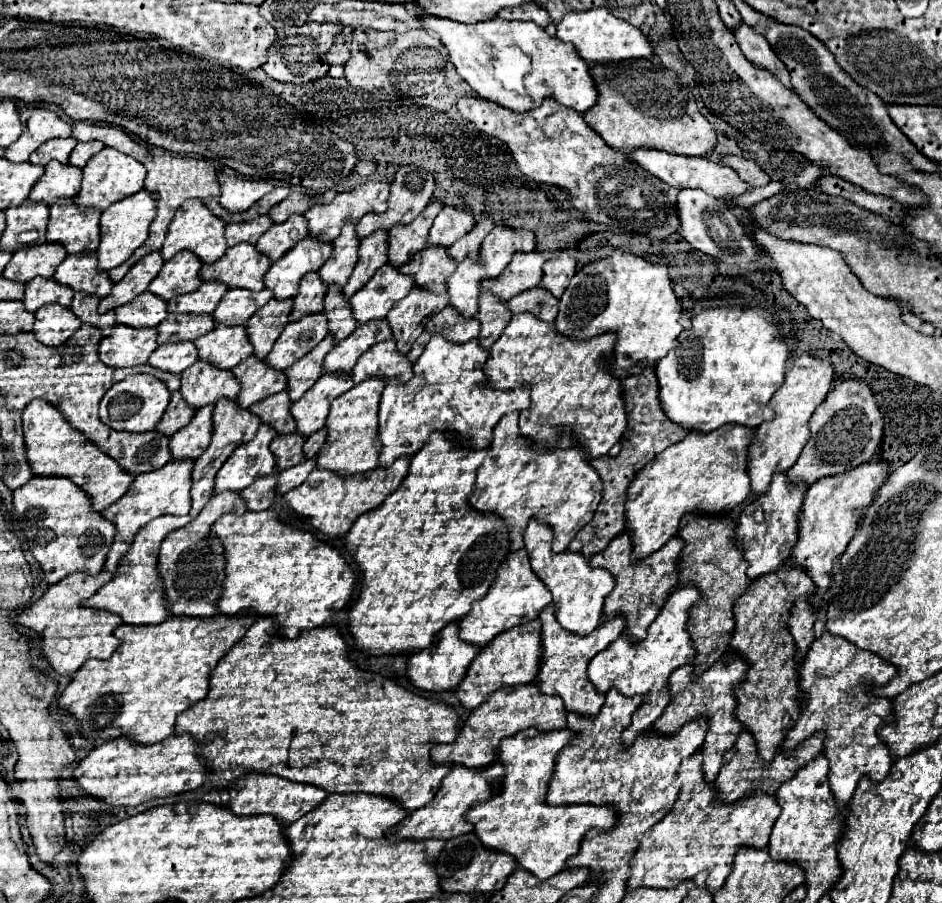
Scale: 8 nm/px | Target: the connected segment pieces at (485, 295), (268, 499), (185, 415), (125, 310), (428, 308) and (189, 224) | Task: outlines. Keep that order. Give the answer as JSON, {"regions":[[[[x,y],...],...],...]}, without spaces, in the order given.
{"regions":[[[[482,291],[480,295],[480,309],[478,309],[478,321],[482,325],[480,331],[480,343],[482,347],[490,347],[498,335],[502,335],[502,331],[506,329],[506,325],[512,319],[512,311],[508,309],[506,301],[500,301],[498,297],[492,297],[492,293]]],[[[274,469],[272,475],[256,479],[248,489],[242,491],[242,497],[246,499],[250,511],[264,511],[272,505],[272,501],[276,497],[278,475],[280,475],[280,469]]],[[[174,391],[164,417],[156,425],[156,431],[172,435],[178,429],[182,429],[184,425],[188,425],[190,419],[194,417],[194,413],[196,413],[196,409],[188,409],[188,405],[184,405],[184,397],[180,397],[180,391]]],[[[140,293],[132,303],[120,305],[116,309],[116,323],[130,327],[156,327],[164,317],[168,317],[168,303],[160,301],[154,293]]],[[[414,285],[412,291],[402,301],[398,301],[386,317],[398,343],[398,351],[408,353],[412,343],[424,331],[424,321],[444,307],[446,303],[440,299],[440,295]]],[[[188,199],[180,205],[180,209],[176,211],[170,227],[168,227],[168,235],[166,235],[166,241],[160,249],[164,261],[172,259],[178,251],[182,249],[190,249],[194,251],[204,263],[212,263],[216,259],[220,259],[226,251],[226,241],[224,241],[224,227],[226,223],[216,217],[202,201],[196,201],[196,199]]]]}

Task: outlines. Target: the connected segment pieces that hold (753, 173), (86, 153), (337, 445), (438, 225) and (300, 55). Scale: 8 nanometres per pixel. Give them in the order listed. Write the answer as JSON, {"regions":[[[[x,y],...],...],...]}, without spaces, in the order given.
{"regions":[[[[708,155],[708,157],[714,161],[720,161],[720,165],[734,167],[740,179],[752,187],[764,187],[770,183],[770,177],[766,175],[766,171],[762,171],[762,167],[752,159],[744,159],[738,155]]],[[[82,141],[74,147],[68,163],[74,167],[84,167],[88,163],[88,159],[94,157],[102,149],[104,149],[104,143],[100,143],[100,141]]],[[[370,377],[368,381],[354,385],[350,391],[342,393],[332,401],[330,415],[326,421],[328,437],[318,453],[320,469],[332,469],[336,473],[352,475],[352,473],[370,471],[378,465],[378,453],[382,448],[378,439],[378,401],[384,385],[386,381],[380,381],[380,377]]],[[[444,205],[442,211],[438,213],[438,217],[434,219],[430,237],[428,237],[428,245],[442,245],[442,247],[450,247],[454,241],[458,241],[460,237],[464,237],[472,227],[474,227],[474,215],[468,207],[452,207],[452,205]]],[[[304,23],[296,29],[296,33],[280,37],[274,41],[272,49],[268,49],[268,61],[262,65],[268,77],[276,81],[290,81],[290,83],[306,83],[314,81],[318,77],[324,77],[328,73],[328,63],[324,53],[332,45],[334,33],[338,33],[342,25],[330,25],[330,23]]]]}

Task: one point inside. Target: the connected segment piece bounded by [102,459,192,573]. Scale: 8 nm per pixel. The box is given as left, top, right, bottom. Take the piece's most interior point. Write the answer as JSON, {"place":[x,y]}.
{"place":[167,490]}

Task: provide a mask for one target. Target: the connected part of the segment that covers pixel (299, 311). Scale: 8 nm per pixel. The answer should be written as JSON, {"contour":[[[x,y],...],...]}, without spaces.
{"contour":[[[306,273],[300,281],[298,295],[294,297],[290,321],[298,321],[308,313],[322,311],[326,289],[328,289],[328,285],[324,285],[324,281],[322,281],[322,277],[318,277],[318,273]]]}

